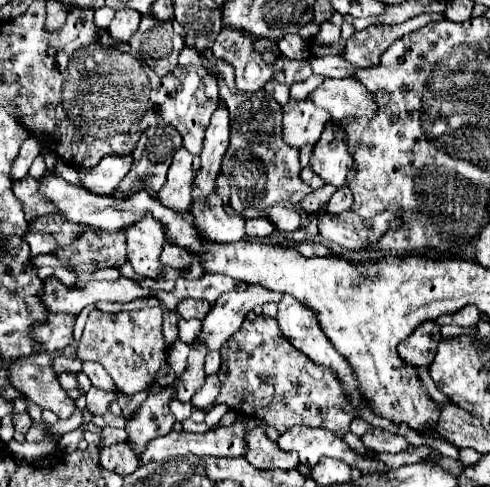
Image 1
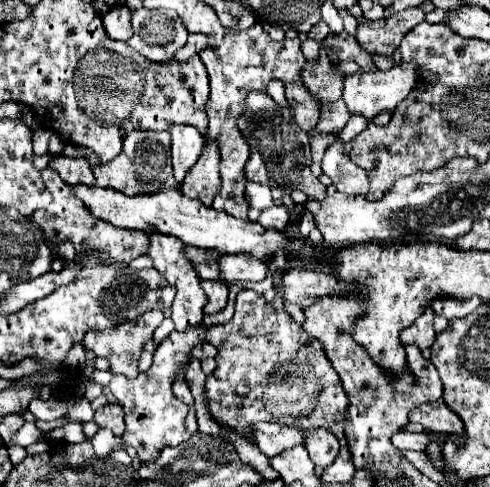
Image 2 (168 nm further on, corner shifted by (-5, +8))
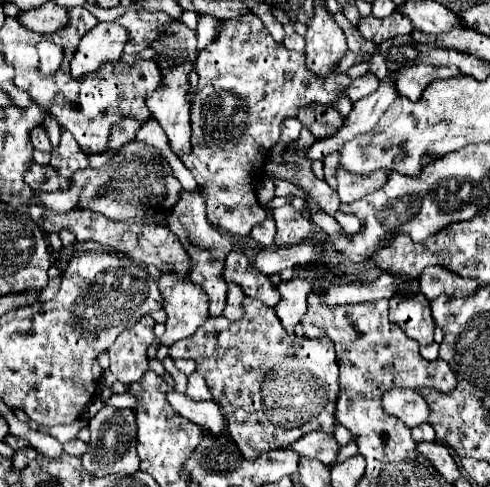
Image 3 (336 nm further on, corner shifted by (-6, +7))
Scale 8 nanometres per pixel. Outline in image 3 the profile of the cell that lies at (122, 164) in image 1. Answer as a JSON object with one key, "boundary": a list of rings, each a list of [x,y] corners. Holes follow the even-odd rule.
{"boundary":[[[31,161],[27,173],[25,173],[25,183],[33,189],[33,191],[57,191],[57,189],[67,189],[67,185],[71,183],[69,179],[63,179],[55,173],[55,169],[51,169],[51,165],[39,165],[35,161]]]}

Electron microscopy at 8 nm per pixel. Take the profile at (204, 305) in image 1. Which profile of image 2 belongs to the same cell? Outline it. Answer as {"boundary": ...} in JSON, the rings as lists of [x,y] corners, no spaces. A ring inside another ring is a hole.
{"boundary":[[[202,280],[200,282],[202,290],[208,296],[208,302],[204,306],[204,314],[216,314],[220,310],[224,310],[226,302],[228,302],[228,290],[222,288],[222,282],[214,282],[214,280]]]}

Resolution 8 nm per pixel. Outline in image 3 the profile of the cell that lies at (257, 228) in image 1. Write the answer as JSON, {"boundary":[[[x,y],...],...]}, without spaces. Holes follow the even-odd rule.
{"boundary":[[[291,205],[275,209],[273,221],[277,227],[275,247],[289,247],[309,239],[311,221],[307,221],[307,217],[299,217],[299,211],[293,209]]]}

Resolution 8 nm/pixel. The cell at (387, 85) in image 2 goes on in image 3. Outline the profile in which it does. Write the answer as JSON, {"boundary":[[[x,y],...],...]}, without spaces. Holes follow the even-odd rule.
{"boundary":[[[415,65],[415,67],[403,67],[399,71],[397,89],[399,95],[419,101],[425,85],[429,85],[435,79],[447,79],[447,77],[459,77],[461,71],[457,67],[437,67],[437,65]]]}

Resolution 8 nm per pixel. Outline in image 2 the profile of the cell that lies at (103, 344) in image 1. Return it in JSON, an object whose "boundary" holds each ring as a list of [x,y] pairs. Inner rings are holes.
{"boundary":[[[150,310],[150,312],[144,312],[142,316],[138,316],[136,320],[126,320],[112,328],[106,328],[106,330],[90,330],[84,336],[84,348],[94,352],[94,356],[98,356],[98,358],[106,358],[110,362],[110,370],[114,374],[122,374],[122,376],[134,380],[138,376],[138,358],[144,350],[144,344],[148,340],[152,340],[152,334],[160,326],[162,320],[164,320],[164,314],[160,310]]]}

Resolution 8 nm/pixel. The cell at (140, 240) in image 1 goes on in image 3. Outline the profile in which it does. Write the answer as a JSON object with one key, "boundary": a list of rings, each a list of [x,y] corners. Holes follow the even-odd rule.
{"boundary":[[[161,273],[159,289],[167,313],[167,331],[161,337],[165,347],[191,337],[209,317],[207,295],[193,281],[179,281],[175,273]]]}

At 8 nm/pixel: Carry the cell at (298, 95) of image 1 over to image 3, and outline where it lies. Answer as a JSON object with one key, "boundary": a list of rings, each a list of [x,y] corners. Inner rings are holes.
{"boundary":[[[375,53],[375,55],[371,57],[371,61],[369,61],[369,71],[377,73],[377,77],[379,77],[379,79],[383,79],[383,77],[387,75],[387,65],[385,65],[385,59],[383,59],[379,53]]]}

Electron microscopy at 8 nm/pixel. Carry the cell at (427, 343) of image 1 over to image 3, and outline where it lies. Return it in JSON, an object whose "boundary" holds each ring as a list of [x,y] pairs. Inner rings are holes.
{"boundary":[[[423,293],[397,295],[389,301],[389,321],[405,331],[409,339],[419,341],[419,345],[433,343],[435,321],[431,317],[429,301]]]}

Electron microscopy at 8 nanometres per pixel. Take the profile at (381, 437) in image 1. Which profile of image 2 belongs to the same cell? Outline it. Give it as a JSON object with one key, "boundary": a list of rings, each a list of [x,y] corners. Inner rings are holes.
{"boundary":[[[398,432],[392,436],[392,444],[398,450],[424,450],[428,442],[428,434],[420,432],[420,434],[406,434],[406,432]]]}

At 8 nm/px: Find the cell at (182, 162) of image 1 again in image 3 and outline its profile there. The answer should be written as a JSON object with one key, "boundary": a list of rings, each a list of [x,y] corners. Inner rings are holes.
{"boundary":[[[175,19],[169,29],[161,31],[157,39],[151,41],[149,45],[155,51],[155,63],[161,71],[161,85],[157,91],[147,95],[147,107],[153,119],[159,121],[163,131],[169,137],[169,145],[175,155],[187,153],[191,149],[191,123],[189,123],[189,73],[195,69],[197,61],[197,31],[189,29],[183,21]]]}

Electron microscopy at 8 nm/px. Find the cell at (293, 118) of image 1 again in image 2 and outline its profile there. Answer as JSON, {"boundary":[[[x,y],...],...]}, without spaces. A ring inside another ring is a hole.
{"boundary":[[[324,44],[320,48],[320,60],[312,64],[306,62],[300,78],[304,88],[318,98],[320,106],[342,98],[342,74],[332,68],[332,60],[328,58]]]}

